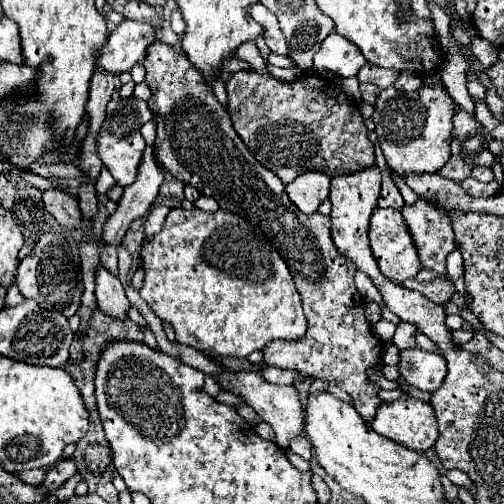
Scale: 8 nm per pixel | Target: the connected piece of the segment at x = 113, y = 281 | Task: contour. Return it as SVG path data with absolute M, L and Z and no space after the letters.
M98 266L94 282L96 282L94 294L96 294L98 308L114 318L124 318L130 308L130 302L124 294L124 286L120 278L114 272L106 270L104 266Z

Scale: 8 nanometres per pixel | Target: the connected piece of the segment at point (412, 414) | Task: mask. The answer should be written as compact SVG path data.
M400 398L394 402L382 402L378 406L378 412L374 416L372 428L380 434L390 438L392 442L398 442L410 450L416 452L426 452L434 446L434 442L438 440L438 426L436 426L436 418L434 418L434 410L428 402L422 402L418 398Z

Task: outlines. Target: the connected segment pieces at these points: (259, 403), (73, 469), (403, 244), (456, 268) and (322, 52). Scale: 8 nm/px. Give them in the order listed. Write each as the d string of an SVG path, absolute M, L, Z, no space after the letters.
M234 372L234 374L224 374L224 376L218 376L218 382L242 396L246 400L248 406L252 406L264 422L268 422L272 426L272 430L276 432L276 442L278 446L282 448L288 448L290 442L294 438L300 438L300 436L306 436L304 434L304 412L302 412L302 404L300 404L300 396L298 396L298 390L294 384L290 386L278 386L278 384L270 384L266 380L262 380L262 376L258 372Z
M66 458L66 460L60 460L44 478L42 486L50 486L50 490L56 490L60 484L64 484L70 476L74 476L78 472L78 466L76 466L76 460L74 458Z
M376 208L376 212L372 214L372 218L370 218L370 248L372 248L372 254L374 254L382 274L386 274L388 278L392 278L398 284L402 284L408 278L414 278L420 272L418 254L414 250L414 244L410 242L410 234L406 234L404 218L394 208Z
M454 250L448 254L448 274L450 274L450 282L456 282L456 278L462 276L462 254L460 254L460 250Z
M332 32L320 46L314 56L316 70L328 70L338 74L340 78L356 76L358 70L366 64L364 54L358 50L356 44L346 40L344 36Z

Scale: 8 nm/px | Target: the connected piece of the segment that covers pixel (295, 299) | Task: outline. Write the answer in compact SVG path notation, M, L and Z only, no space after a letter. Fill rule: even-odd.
M172 208L164 228L144 242L144 286L140 296L158 318L164 318L174 326L176 342L210 358L248 358L272 340L304 338L306 318L292 274L270 240L250 222L230 210L204 212L200 208Z

